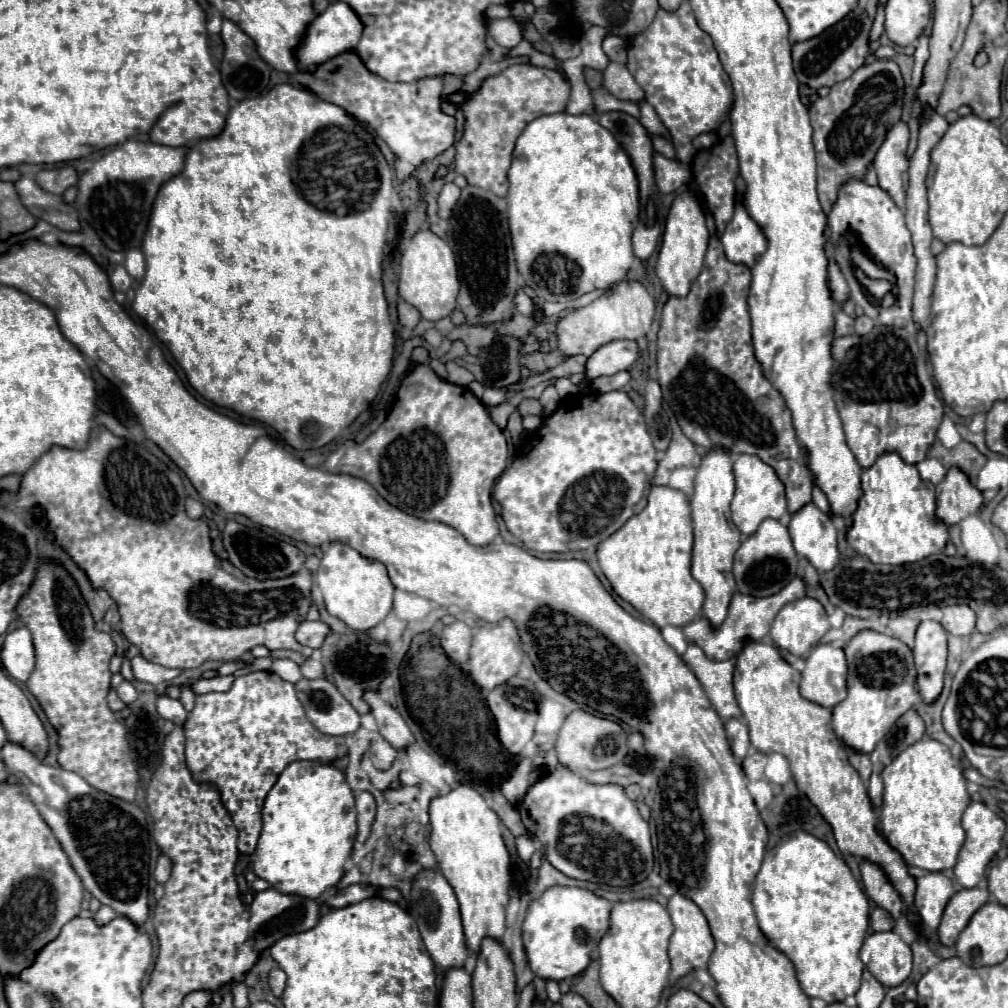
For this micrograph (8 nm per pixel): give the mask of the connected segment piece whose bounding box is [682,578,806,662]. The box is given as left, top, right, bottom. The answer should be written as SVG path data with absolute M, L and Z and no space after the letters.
M794 578L794 580L792 580L786 588L782 588L778 594L772 594L772 596L766 596L766 598L752 598L752 596L746 596L746 594L736 592L736 594L732 596L732 602L730 602L730 608L728 608L728 616L726 616L726 620L722 622L720 628L714 628L714 626L708 622L708 618L700 616L698 620L686 624L686 626L682 628L682 632L684 632L684 636L686 636L686 642L688 642L688 644L694 644L694 646L698 646L698 648L702 648L704 654L706 654L710 660L714 660L714 662L728 660L728 658L736 656L736 654L744 648L744 644L746 644L748 640L754 640L754 642L762 640L762 638L770 632L770 626L772 626L772 622L774 622L778 610L780 610L784 604L802 598L802 596L804 596L804 590L806 590L806 584L804 584L800 578Z

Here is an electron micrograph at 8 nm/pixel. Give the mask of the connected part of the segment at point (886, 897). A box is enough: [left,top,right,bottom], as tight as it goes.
[862,860,902,920]

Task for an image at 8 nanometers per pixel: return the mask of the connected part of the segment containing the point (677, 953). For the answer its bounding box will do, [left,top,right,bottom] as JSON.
[668,894,714,984]

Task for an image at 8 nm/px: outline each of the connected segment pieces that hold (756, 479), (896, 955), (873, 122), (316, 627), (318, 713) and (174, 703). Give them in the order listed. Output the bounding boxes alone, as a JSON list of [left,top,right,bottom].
[[730,454,786,536],[860,932,912,988],[807,60,904,212],[296,620,332,648],[296,678,360,736],[156,694,186,724]]

